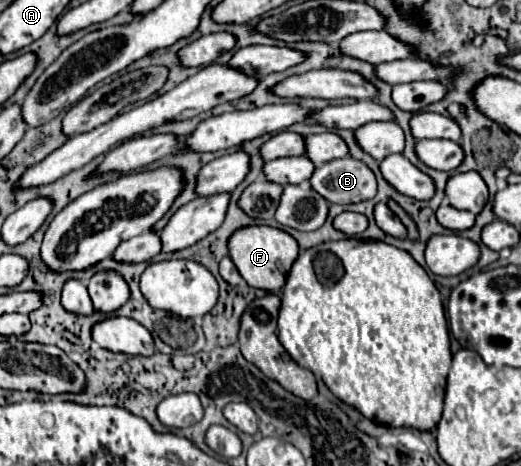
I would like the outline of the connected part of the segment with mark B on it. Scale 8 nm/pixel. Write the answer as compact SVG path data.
M351 156L325 162L309 182L331 204L363 202L377 194L377 180L371 168Z

